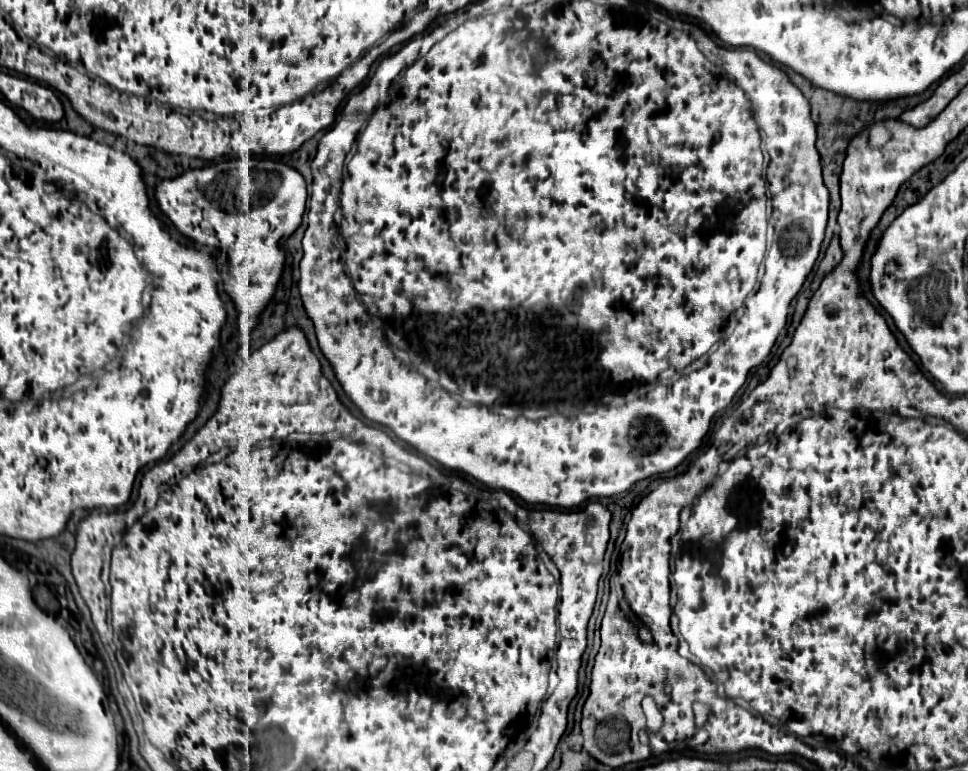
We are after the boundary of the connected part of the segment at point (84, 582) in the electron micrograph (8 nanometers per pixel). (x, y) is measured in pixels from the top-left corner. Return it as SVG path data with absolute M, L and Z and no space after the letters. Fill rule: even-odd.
M90 514L88 518L84 518L78 524L78 536L76 536L76 550L72 554L72 574L76 578L76 584L80 588L82 598L86 600L90 612L92 612L92 620L94 626L100 632L100 638L104 644L112 644L112 636L110 636L110 624L106 618L106 604L108 604L108 592L104 582L100 580L102 576L102 568L104 568L104 546L106 546L106 536L104 530L98 530L98 514Z

